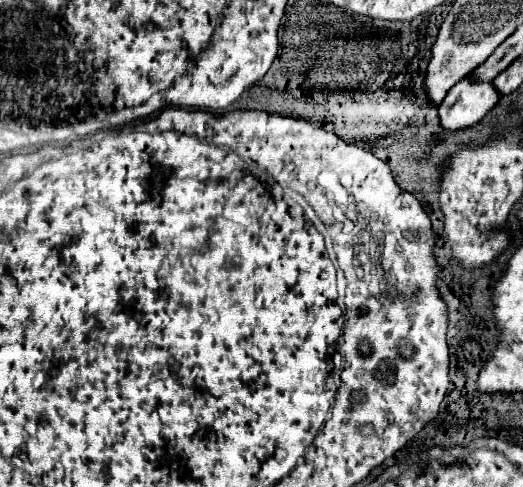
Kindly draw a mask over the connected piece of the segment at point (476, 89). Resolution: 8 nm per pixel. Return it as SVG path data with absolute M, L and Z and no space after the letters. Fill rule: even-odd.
M471 78L459 80L439 106L439 120L445 130L461 130L479 122L497 102L499 92L493 82L471 82Z

